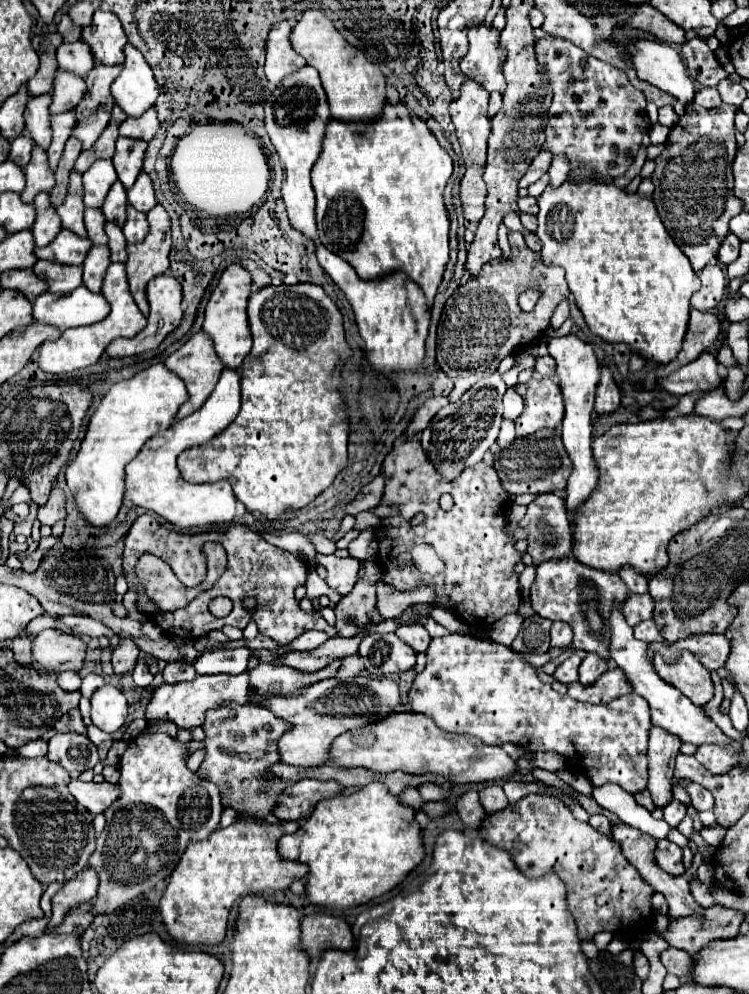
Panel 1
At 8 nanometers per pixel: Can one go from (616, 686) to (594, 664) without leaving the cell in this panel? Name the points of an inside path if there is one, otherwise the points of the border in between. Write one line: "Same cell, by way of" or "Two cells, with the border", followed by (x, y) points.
Two cells, with the border (579, 682), (582, 685), (592, 685), (611, 666)

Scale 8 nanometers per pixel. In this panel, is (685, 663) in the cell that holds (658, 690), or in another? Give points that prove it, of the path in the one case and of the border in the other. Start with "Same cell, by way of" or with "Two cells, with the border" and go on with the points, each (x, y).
Two cells, with the border (651, 658), (656, 673), (666, 683), (680, 690), (694, 705), (704, 707)

